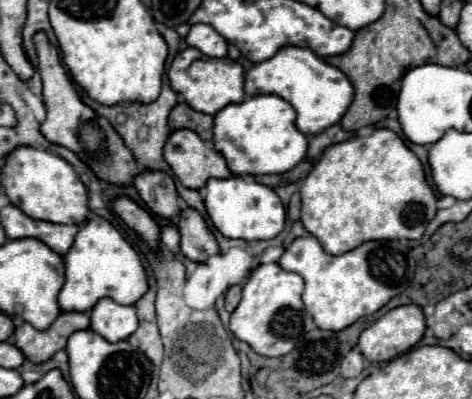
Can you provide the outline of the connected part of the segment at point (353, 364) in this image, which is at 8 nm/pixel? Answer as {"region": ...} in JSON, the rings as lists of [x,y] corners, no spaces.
{"region":[[[358,347],[348,351],[348,355],[342,359],[342,377],[358,377],[364,369],[364,357]]]}

